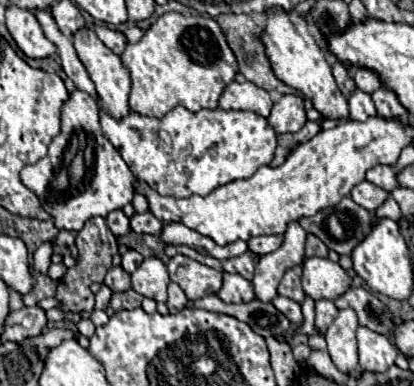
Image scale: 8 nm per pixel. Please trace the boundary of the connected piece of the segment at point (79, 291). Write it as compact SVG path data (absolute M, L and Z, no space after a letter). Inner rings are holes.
M96 217L96 219L88 219L88 223L84 223L84 227L78 231L76 247L78 247L78 261L58 281L54 297L58 301L58 309L64 313L68 311L72 313L88 311L90 313L94 309L94 293L90 291L90 283L94 281L102 283L106 271L112 267L112 257L118 253L118 237L112 235L112 231L108 231L104 217Z

